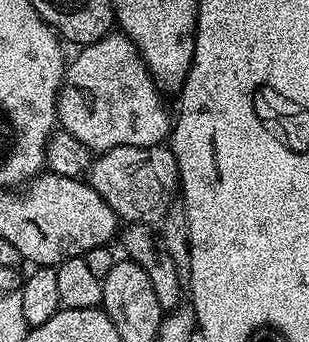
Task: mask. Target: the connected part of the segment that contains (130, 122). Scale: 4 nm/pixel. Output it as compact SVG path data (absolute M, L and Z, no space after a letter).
M114 30L109 35L99 38L99 42L94 44L86 44L80 49L81 52L77 57L68 61L65 78L61 81L61 90L57 93L57 119L60 127L67 134L75 134L75 138L79 138L79 142L83 142L83 146L87 146L90 152L100 154L111 150L115 146L155 146L156 144L164 145L171 136L171 108L165 105L165 100L161 97L163 94L162 89L159 87L153 75L149 73L149 67L143 62L143 58L139 54L139 50L131 41L128 36L120 30Z

